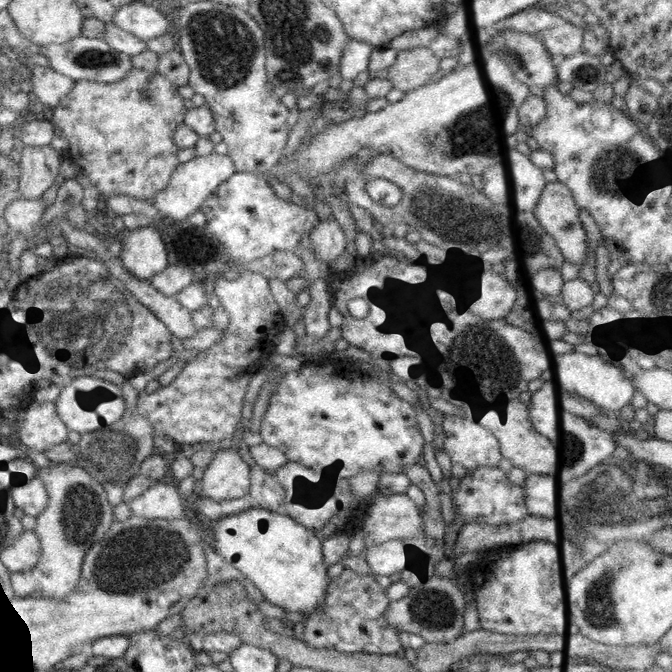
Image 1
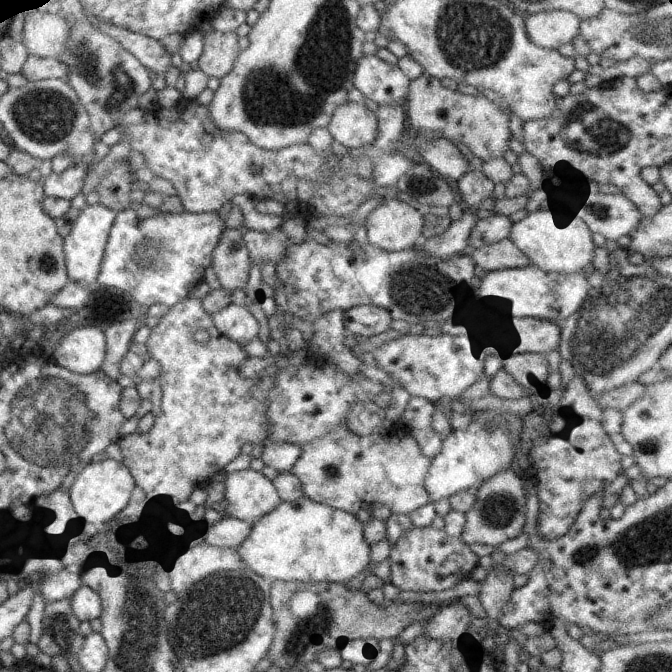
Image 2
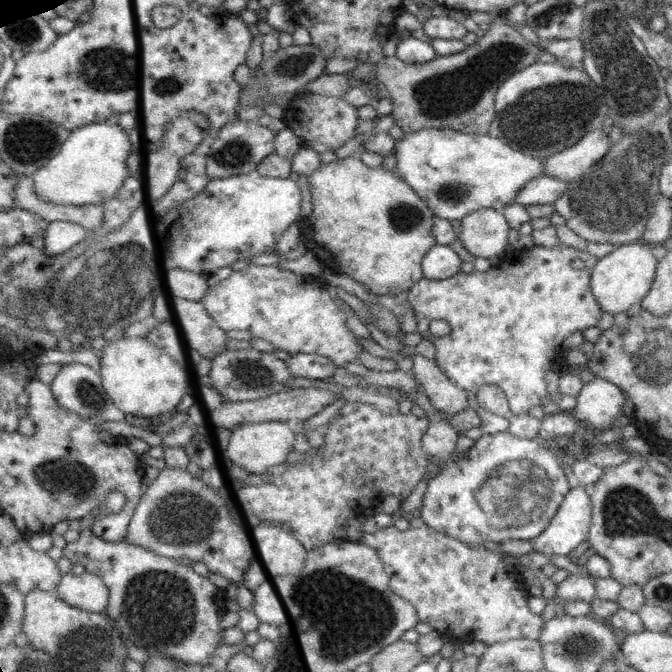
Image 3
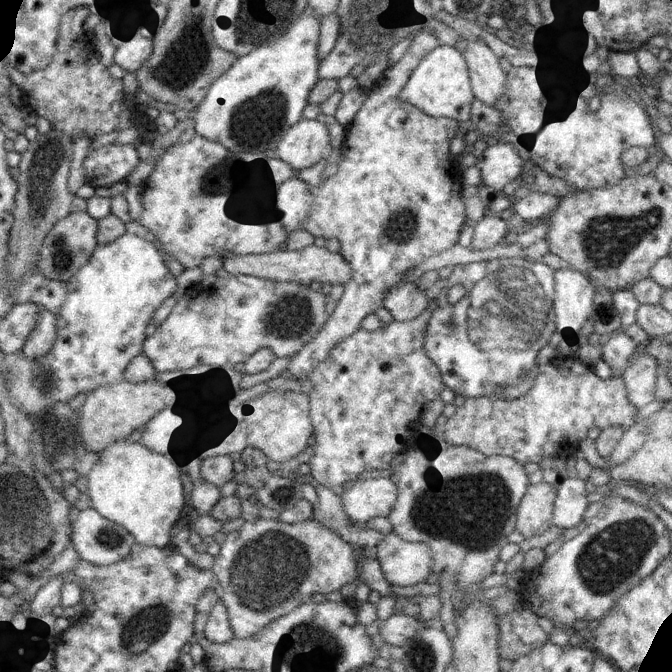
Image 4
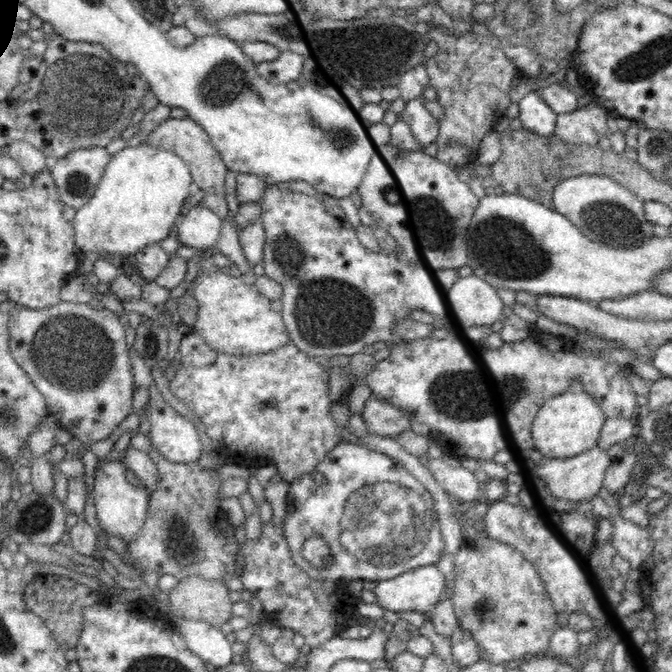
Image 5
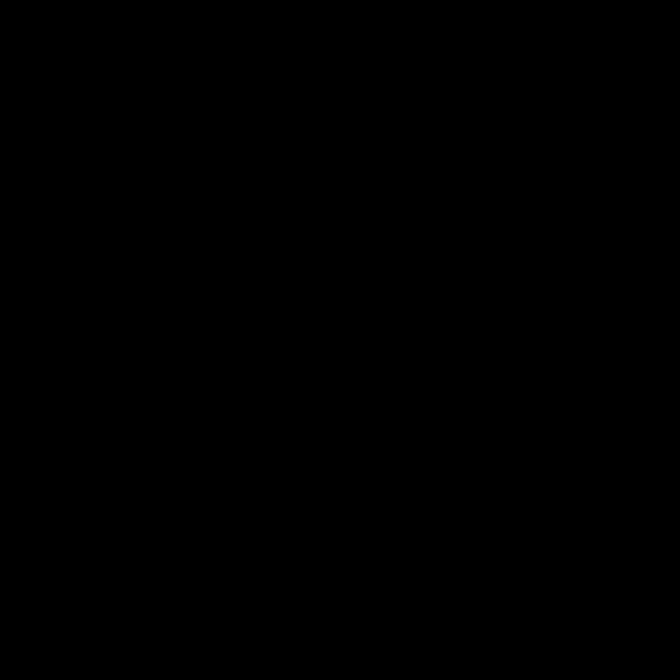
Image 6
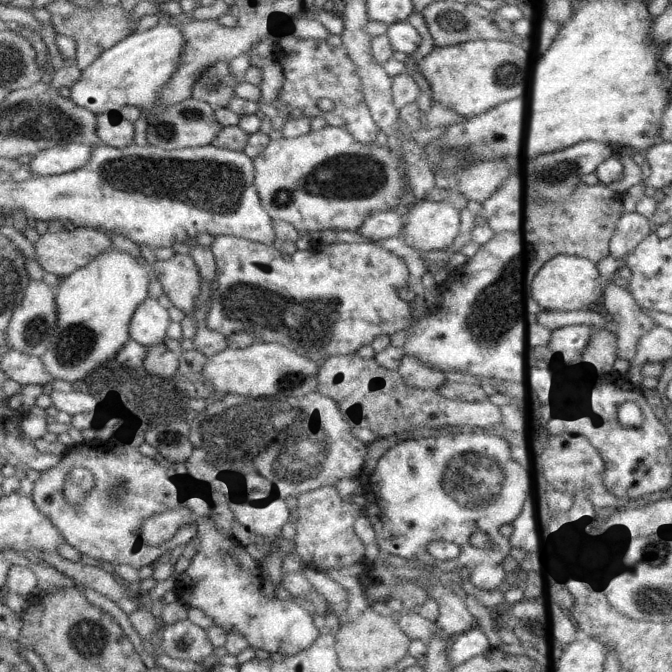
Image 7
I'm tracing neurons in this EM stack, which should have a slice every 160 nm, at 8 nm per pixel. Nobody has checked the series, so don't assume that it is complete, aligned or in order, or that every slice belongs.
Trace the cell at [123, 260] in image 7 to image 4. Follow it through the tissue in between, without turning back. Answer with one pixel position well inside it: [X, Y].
[140, 490]

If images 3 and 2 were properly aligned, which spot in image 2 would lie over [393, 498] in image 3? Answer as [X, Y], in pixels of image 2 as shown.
[267, 212]

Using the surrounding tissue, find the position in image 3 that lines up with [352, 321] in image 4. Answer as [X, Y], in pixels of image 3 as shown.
[385, 399]

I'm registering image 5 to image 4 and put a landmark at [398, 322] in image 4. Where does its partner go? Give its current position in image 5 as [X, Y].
[357, 422]

